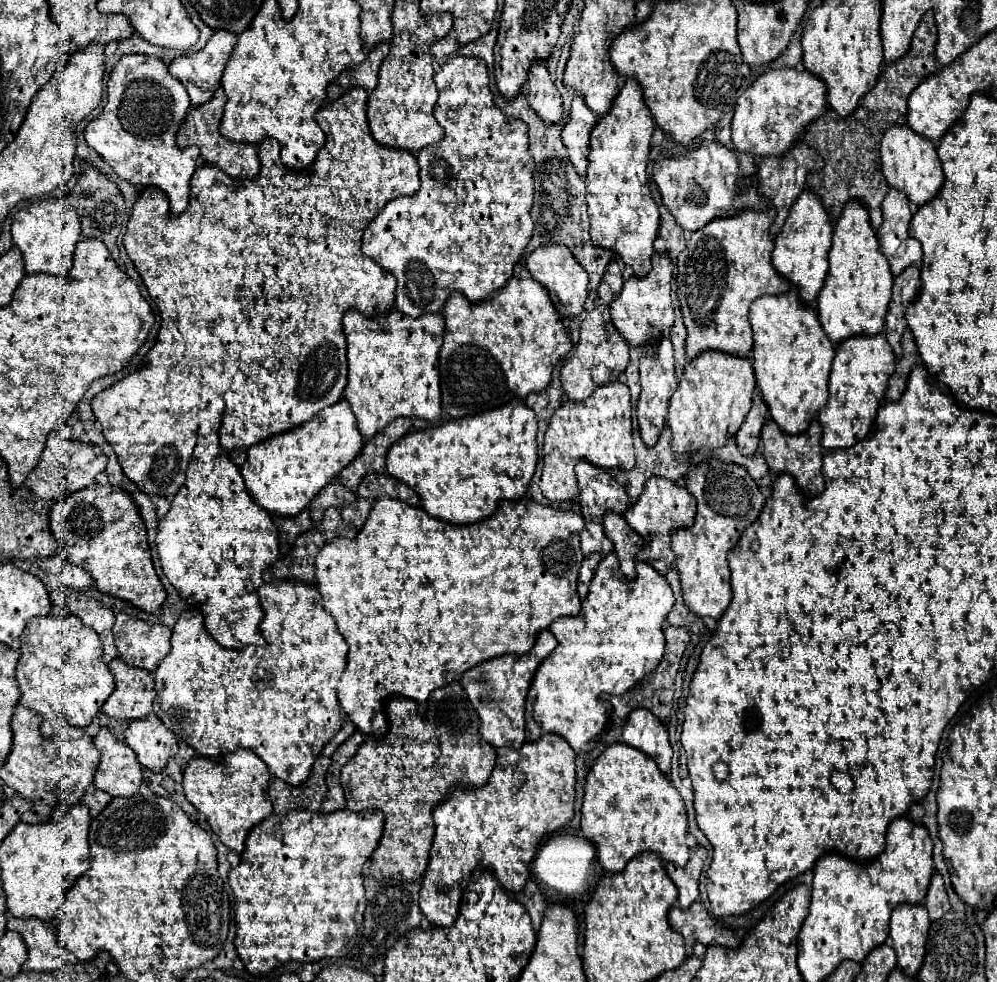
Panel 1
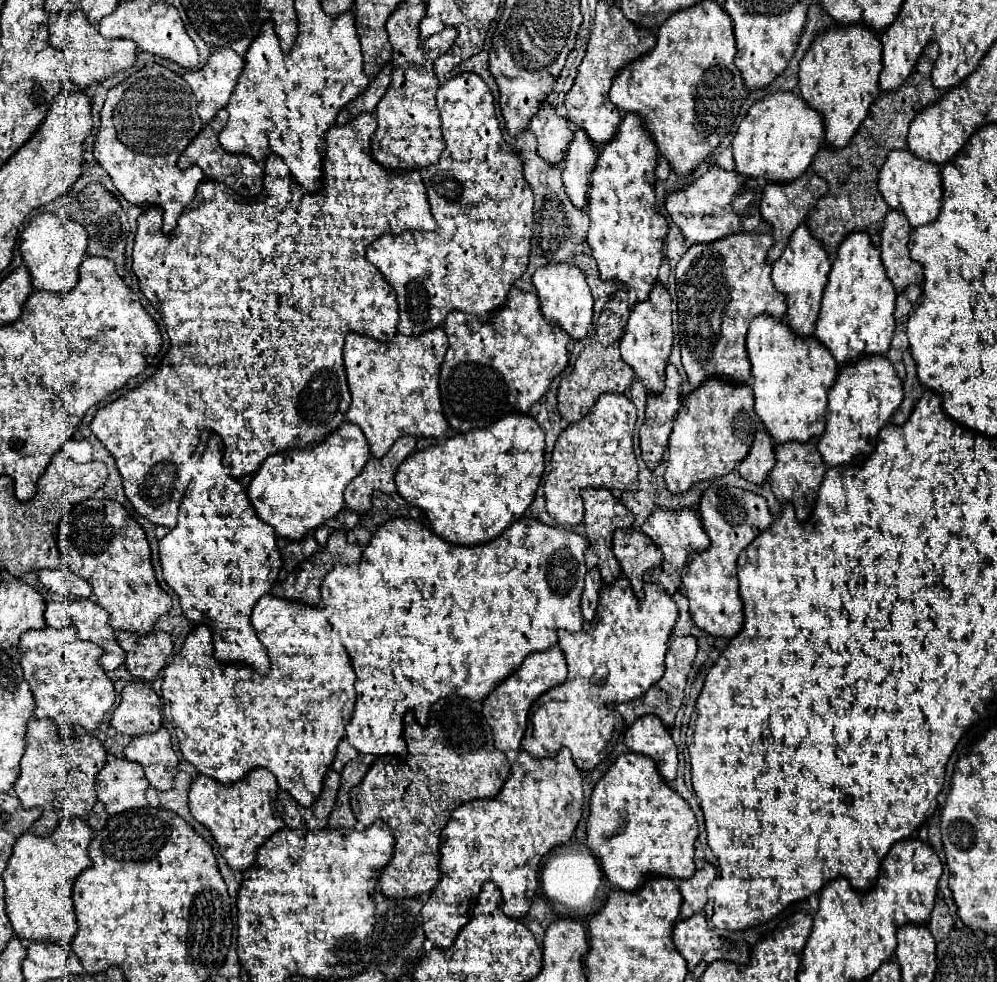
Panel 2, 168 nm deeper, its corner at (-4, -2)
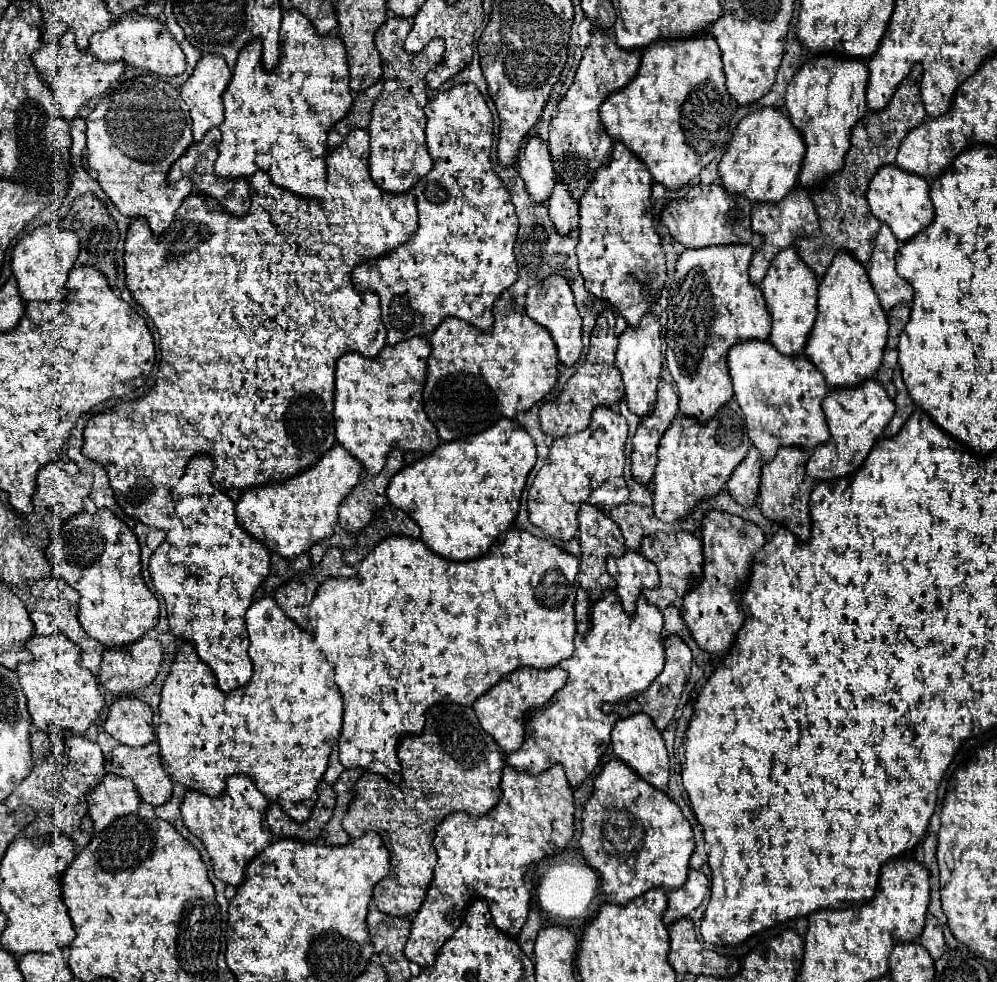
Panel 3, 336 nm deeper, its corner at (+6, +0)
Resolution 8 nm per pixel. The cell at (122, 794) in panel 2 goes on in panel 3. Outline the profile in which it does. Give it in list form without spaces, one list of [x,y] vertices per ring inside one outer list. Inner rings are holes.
[[[107,773],[103,781],[97,785],[97,789],[93,789],[93,793],[87,795],[87,803],[89,817],[93,821],[95,831],[99,833],[117,817],[135,815],[139,811],[141,799],[131,779]]]

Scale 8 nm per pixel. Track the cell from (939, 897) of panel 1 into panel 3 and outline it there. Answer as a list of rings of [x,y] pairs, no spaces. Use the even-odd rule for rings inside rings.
[[[927,915],[927,921],[925,921],[925,929],[919,937],[919,943],[929,951],[929,955],[937,961],[937,957],[941,957],[941,953],[945,951],[945,941],[943,941],[943,931],[941,931],[941,925],[935,923],[933,915]]]

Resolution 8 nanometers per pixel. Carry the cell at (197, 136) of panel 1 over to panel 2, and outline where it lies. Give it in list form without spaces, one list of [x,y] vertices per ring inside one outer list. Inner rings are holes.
[[[221,109],[211,123],[207,123],[203,127],[203,131],[199,131],[199,135],[191,141],[191,145],[187,145],[187,149],[183,151],[183,155],[179,155],[177,159],[177,167],[179,169],[187,169],[189,165],[199,165],[205,173],[205,177],[209,179],[217,179],[225,185],[229,185],[233,191],[237,191],[239,195],[257,195],[263,187],[263,169],[257,165],[255,159],[249,159],[247,155],[235,155],[235,153],[227,153],[217,135],[221,133],[221,129],[227,125],[227,111]]]

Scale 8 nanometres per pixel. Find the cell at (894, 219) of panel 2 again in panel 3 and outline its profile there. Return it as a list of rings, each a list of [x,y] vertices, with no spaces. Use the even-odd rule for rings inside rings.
[[[881,225],[879,235],[875,239],[871,261],[867,265],[867,273],[885,311],[891,311],[899,303],[911,303],[913,299],[911,285],[905,279],[901,279],[895,271],[897,249],[899,241],[895,239],[895,235],[887,225]]]

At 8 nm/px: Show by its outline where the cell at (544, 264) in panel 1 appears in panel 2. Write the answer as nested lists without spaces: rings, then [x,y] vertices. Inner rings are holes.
[[[569,263],[539,267],[539,271],[533,273],[533,285],[541,301],[543,317],[549,323],[563,327],[573,339],[581,339],[587,335],[591,319],[593,319],[593,295],[587,287],[587,279],[583,271],[579,271],[577,267],[571,267]]]

